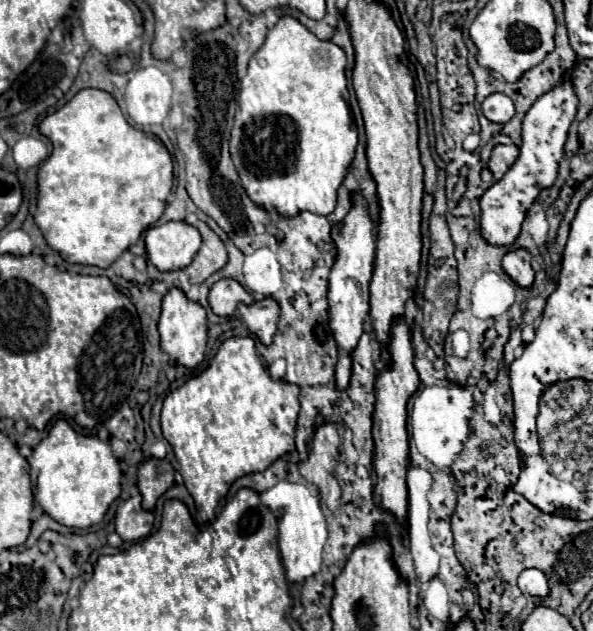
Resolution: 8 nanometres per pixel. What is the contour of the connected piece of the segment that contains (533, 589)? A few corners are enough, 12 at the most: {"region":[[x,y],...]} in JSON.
{"region":[[523,570],[517,580],[523,594],[545,598],[549,592],[543,572]]}

